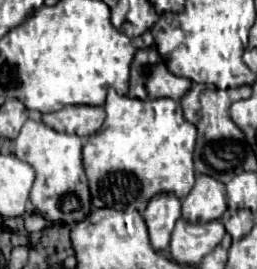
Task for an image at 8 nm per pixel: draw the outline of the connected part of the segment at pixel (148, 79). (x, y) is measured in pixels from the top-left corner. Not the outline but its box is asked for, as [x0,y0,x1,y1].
[129,48,191,100]

